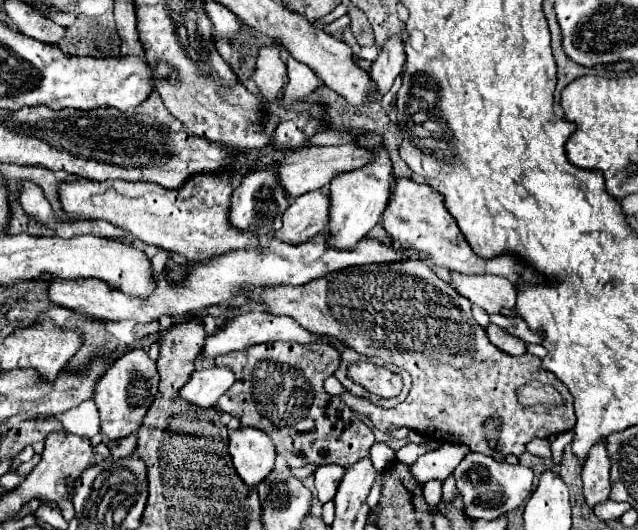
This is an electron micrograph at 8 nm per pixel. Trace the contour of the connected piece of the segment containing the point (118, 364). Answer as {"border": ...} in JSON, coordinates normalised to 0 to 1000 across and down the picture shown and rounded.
{"border":[[[226,657],[197,660],[188,675],[176,679],[176,687],[166,694],[166,702],[157,709],[150,725],[150,747],[147,747],[160,792],[160,815],[172,830],[194,826],[219,808],[232,770],[245,751],[248,721],[251,721],[251,706],[245,683],[232,672]]]}

